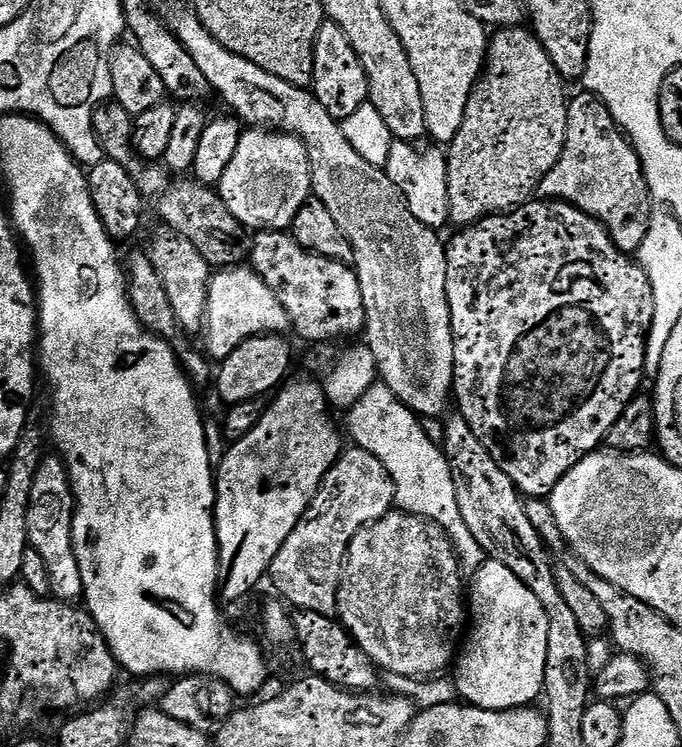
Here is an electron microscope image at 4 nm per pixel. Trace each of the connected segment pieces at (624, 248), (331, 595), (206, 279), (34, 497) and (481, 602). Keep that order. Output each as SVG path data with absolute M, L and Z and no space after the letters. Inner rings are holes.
M581 91L581 96L571 97L568 104L568 129L566 130L566 146L562 146L562 154L558 162L554 162L554 170L542 178L538 189L541 197L552 202L572 204L588 216L592 216L608 231L608 236L616 247L625 254L639 253L642 242L648 233L648 216L652 205L648 199L648 183L642 170L642 162L629 142L624 131L610 114L608 107L593 92Z
M355 446L341 451L336 459L336 465L326 474L326 478L320 483L320 488L316 491L316 497L310 502L306 514L294 526L290 538L282 542L282 550L274 558L270 569L270 581L277 588L279 595L293 609L314 610L323 616L336 616L336 603L338 602L338 590L340 589L340 575L344 569L344 559L348 557L348 547L358 534L368 524L374 523L378 518L382 518L387 512L393 511L396 504L396 487L382 462L374 458L366 450Z
M168 225L158 226L152 245L146 248L148 257L162 278L162 286L166 286L166 295L170 297L170 306L174 306L174 316L178 318L181 329L185 333L199 333L208 309L208 284L212 281L214 269L206 262L206 258L202 258L202 254L198 254L194 242L182 238L182 234Z
M45 455L38 466L38 474L34 474L34 486L30 486L30 506L28 507L28 543L42 556L49 571L51 595L65 602L76 602L83 597L82 570L78 570L78 558L74 554L74 538L72 537L72 513L76 510L76 500L72 496L72 483L68 480L68 467L59 455Z
M487 559L471 575L468 586L468 629L455 661L454 679L459 697L480 709L504 711L527 707L541 697L545 682L549 623L534 592L512 570L497 560Z

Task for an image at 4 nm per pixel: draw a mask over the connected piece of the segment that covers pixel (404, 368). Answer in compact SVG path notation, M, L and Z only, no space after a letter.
M187 3L170 5L166 23L178 42L186 46L198 70L202 70L209 89L217 92L245 125L267 126L272 130L288 132L306 146L308 165L312 171L312 196L320 200L326 210L330 210L334 222L338 222L338 230L342 230L352 247L356 277L362 286L363 335L368 349L374 354L379 379L417 416L443 417L449 411L448 404L450 408L454 396L454 338L446 294L446 244L443 239L440 241L436 237L439 236L437 229L422 226L422 222L410 214L404 195L398 186L394 186L394 182L390 182L387 171L370 166L370 162L366 162L366 158L362 158L362 154L358 154L358 150L346 142L341 121L335 120L309 89L294 86L262 70L262 66L254 66L254 62L226 50L226 46L222 46L222 42L218 42L218 38L214 38L206 26L202 26L198 14Z

